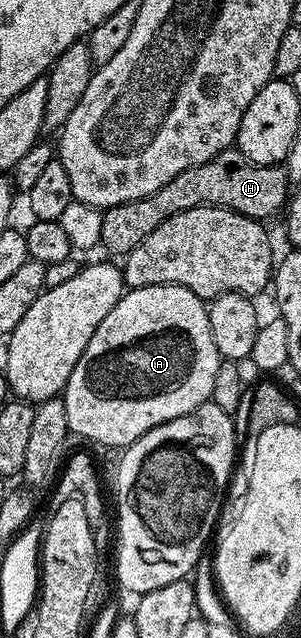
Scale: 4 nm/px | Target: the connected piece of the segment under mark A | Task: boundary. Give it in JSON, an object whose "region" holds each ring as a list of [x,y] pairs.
{"region":[[[180,285],[127,290],[112,313],[100,321],[96,333],[92,333],[88,349],[84,349],[66,382],[64,398],[71,432],[106,447],[125,449],[144,437],[144,433],[156,429],[156,425],[184,417],[207,402],[219,362],[216,341],[212,341],[210,313],[207,304],[196,293]]]}

